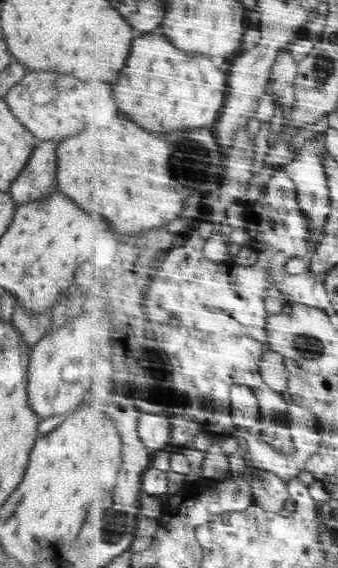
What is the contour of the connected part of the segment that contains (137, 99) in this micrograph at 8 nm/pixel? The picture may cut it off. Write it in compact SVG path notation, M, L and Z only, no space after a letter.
M160 31L145 33L138 36L136 40L133 50L135 56L129 58L129 66L123 70L123 76L119 78L119 90L115 94L115 98L119 100L119 108L129 118L133 118L133 112L135 112L135 122L141 122L141 126L155 132L177 132L177 130L203 128L203 126L214 127L220 122L229 98L228 68L225 74L213 62L211 56L197 52L191 54L175 48L175 43L169 42L172 39Z

